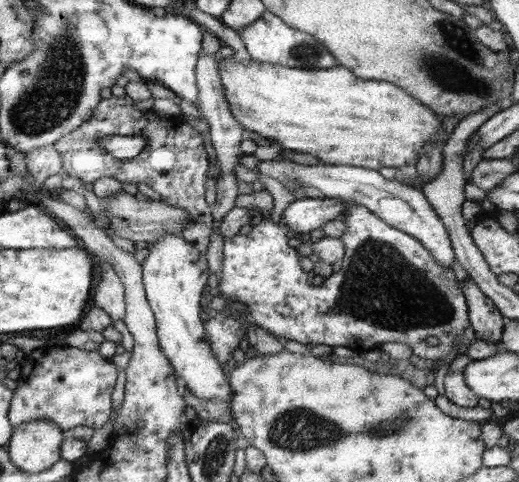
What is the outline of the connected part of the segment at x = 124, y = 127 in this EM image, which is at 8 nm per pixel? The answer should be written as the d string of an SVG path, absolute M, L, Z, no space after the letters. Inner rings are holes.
M112 95L109 99L102 99L87 122L57 141L54 148L62 157L62 169L68 171L70 176L79 177L83 184L93 184L99 178L108 177L121 183L147 183L161 197L163 203L183 207L192 216L193 222L189 222L180 235L194 244L201 254L206 254L212 245L210 237L213 219L211 209L201 207L201 197L205 195L209 179L209 153L205 150L203 137L199 135L199 131L187 125L187 122L175 127L163 125L161 119L151 113L151 109L138 110L133 102L135 103L127 95ZM109 135L141 135L147 139L147 147L133 159L117 159L99 144L103 137Z

